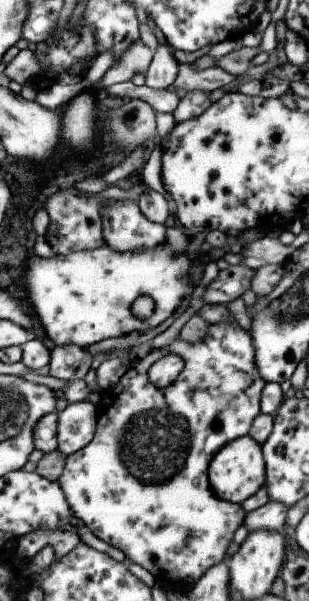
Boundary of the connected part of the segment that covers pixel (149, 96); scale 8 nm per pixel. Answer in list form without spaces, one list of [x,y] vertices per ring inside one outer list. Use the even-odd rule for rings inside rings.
[[[130,81],[111,84],[107,87],[107,93],[110,93],[113,97],[141,98],[157,113],[171,113],[177,107],[180,100],[173,90],[169,91],[166,87],[134,86]]]

